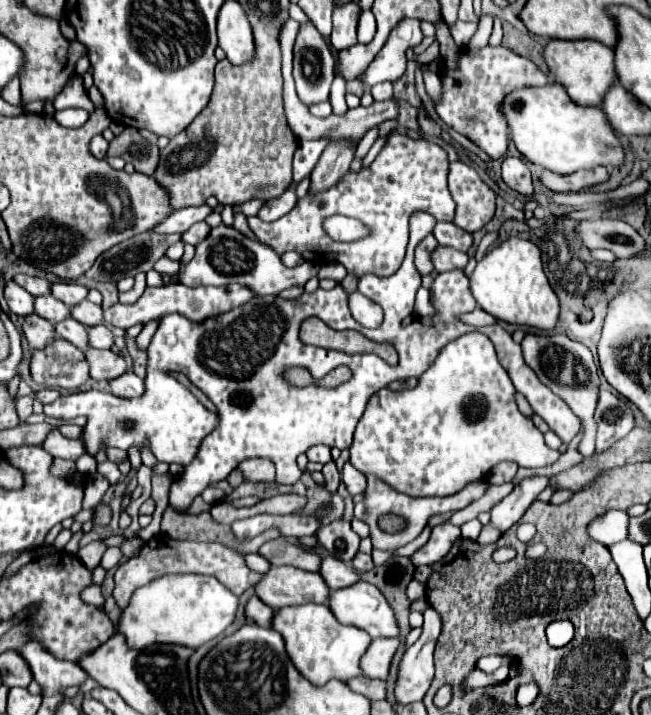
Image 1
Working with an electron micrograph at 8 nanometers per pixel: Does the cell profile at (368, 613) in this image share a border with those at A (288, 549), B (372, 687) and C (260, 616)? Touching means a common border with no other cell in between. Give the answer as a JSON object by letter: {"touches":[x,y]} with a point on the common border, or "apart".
{"A":"apart","B":"apart","C":"apart"}

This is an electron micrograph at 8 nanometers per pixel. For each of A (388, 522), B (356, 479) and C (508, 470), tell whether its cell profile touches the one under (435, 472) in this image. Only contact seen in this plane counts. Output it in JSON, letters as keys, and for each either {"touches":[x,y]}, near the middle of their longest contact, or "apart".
{"A":"apart","B":{"touches":[357,468]},"C":{"touches":[502,462]}}

